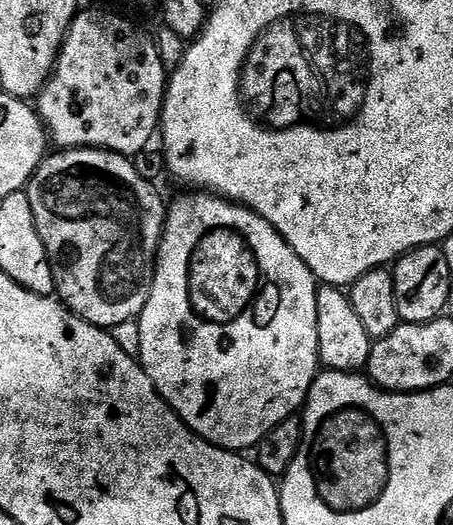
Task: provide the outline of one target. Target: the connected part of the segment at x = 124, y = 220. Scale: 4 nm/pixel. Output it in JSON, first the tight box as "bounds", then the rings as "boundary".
{"bounds":[27,148,166,330],"boundary":[[[70,148],[56,150],[44,157],[44,161],[36,168],[36,172],[28,182],[27,194],[30,198],[30,210],[34,210],[34,222],[38,226],[38,234],[42,238],[42,246],[46,246],[46,254],[50,266],[54,270],[56,296],[60,303],[68,307],[76,316],[81,316],[99,328],[110,330],[118,326],[118,322],[135,320],[141,314],[148,301],[152,289],[152,273],[156,262],[156,250],[160,247],[160,239],[164,233],[164,217],[166,200],[156,193],[156,188],[135,168],[133,161],[117,152],[108,152],[105,148]]]}

